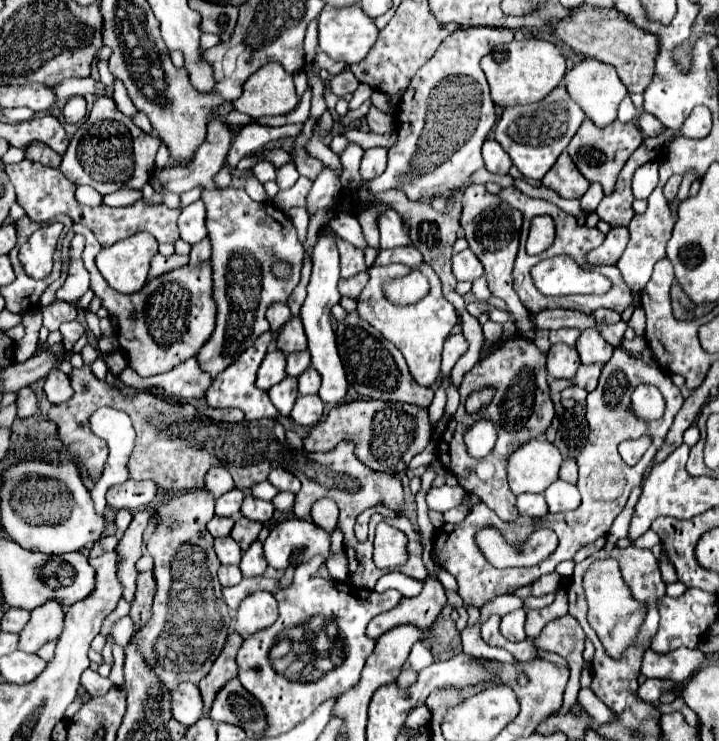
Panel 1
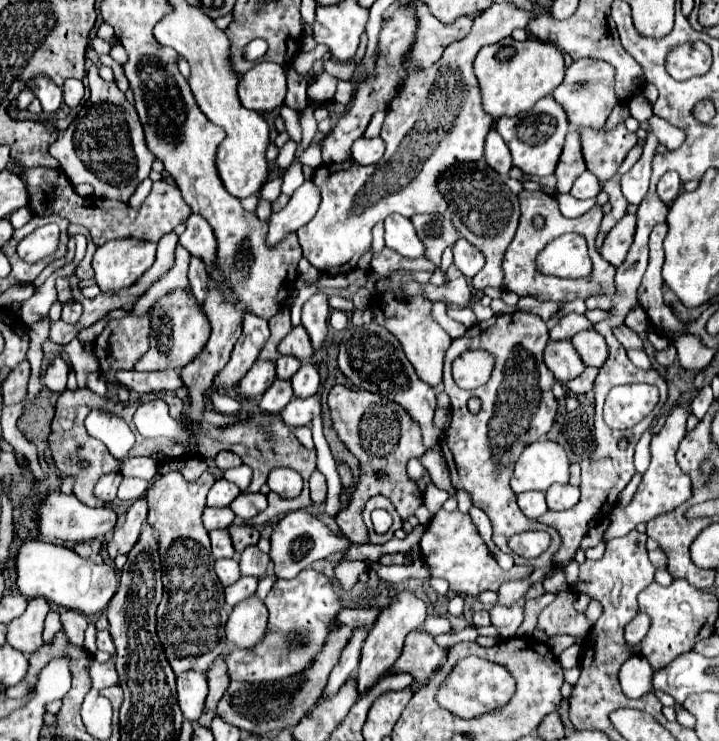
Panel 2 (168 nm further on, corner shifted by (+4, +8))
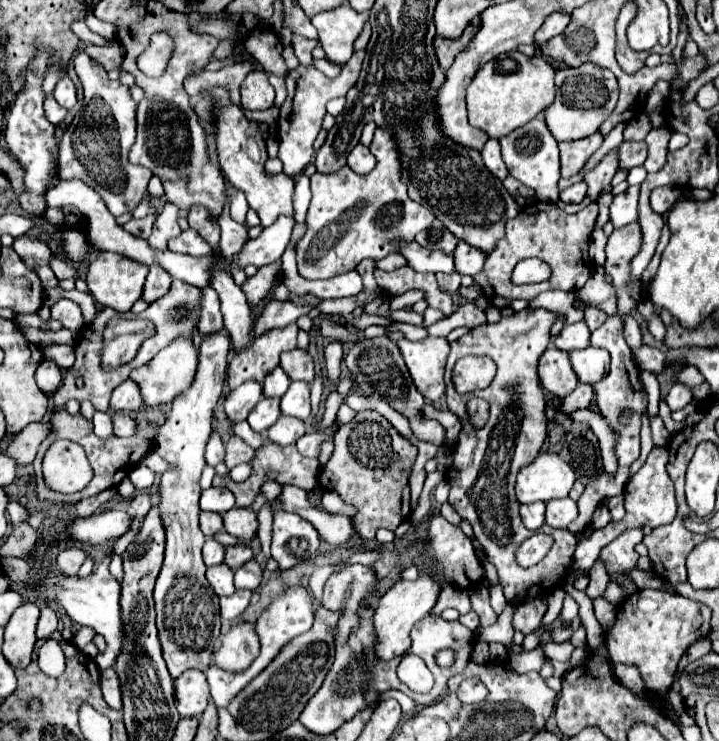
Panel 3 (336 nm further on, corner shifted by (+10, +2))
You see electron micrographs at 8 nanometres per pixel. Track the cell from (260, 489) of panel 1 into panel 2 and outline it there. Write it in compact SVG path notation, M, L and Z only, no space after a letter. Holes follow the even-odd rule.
M240 465L240 467L236 467L236 469L228 469L228 471L224 471L222 477L224 477L226 481L238 485L240 491L244 491L246 485L250 485L250 481L252 481L252 471L250 471L248 465Z

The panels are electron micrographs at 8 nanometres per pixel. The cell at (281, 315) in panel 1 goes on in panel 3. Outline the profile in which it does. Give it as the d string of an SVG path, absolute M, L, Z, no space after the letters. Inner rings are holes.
M290 323L282 329L270 329L258 337L248 351L234 355L228 365L228 387L236 389L250 379L262 383L264 377L278 365L280 353L296 347L296 333L296 323Z

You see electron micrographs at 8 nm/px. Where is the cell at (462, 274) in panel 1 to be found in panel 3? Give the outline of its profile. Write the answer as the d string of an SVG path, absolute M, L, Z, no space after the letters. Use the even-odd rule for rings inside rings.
M458 243L456 251L454 251L454 265L456 265L456 271L460 275L470 275L474 277L476 273L482 271L484 267L484 259L486 255L474 247L470 247L468 243Z

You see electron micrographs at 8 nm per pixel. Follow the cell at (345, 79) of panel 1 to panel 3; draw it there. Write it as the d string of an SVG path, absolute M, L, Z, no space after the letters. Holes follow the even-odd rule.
M356 51L352 59L342 67L342 73L336 79L324 77L316 67L304 67L300 65L294 73L286 77L288 93L292 93L292 103L288 105L288 97L284 107L280 109L280 119L278 119L278 139L280 139L280 151L278 159L284 163L286 175L294 177L298 175L314 157L314 139L318 131L322 129L322 117L326 113L326 103L336 97L346 97L348 89L356 83L360 67L362 67L364 51ZM290 109L290 113L288 113Z

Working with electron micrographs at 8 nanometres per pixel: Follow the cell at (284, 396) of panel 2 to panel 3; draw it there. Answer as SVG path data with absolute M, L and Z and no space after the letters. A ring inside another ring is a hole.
M264 397L248 415L248 423L256 433L266 431L270 425L274 425L280 417L280 399L278 397Z

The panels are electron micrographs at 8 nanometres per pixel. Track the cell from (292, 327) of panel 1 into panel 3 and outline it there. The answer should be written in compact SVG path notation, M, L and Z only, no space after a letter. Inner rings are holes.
M296 347L292 351L286 351L280 355L280 367L288 373L292 381L314 381L314 363L308 351Z

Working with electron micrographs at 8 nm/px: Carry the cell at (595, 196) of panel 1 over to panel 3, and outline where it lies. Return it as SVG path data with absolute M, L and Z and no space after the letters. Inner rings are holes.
M578 181L560 193L560 199L564 203L580 203L584 197L586 197L586 183L584 181Z

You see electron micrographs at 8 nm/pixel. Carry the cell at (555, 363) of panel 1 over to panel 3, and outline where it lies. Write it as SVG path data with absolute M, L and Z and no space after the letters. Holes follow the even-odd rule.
M548 347L540 357L538 377L542 387L556 397L566 397L578 385L578 377L570 365L568 353L556 347Z

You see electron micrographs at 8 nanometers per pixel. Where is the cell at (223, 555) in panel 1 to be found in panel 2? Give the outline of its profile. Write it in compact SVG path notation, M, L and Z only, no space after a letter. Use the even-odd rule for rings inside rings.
M226 529L210 531L210 541L212 541L212 555L216 559L220 559L220 557L234 557L236 555L236 551L232 547L232 541L230 541L230 533Z

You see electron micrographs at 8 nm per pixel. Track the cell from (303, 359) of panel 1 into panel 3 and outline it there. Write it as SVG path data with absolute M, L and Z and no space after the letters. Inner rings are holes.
M276 367L264 379L264 395L266 397L282 397L290 385L290 377L284 373L282 367Z

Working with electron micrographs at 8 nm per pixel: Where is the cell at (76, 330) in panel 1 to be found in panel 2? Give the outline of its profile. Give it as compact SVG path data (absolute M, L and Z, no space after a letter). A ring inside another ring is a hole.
M66 303L62 307L62 321L76 323L80 319L80 303Z

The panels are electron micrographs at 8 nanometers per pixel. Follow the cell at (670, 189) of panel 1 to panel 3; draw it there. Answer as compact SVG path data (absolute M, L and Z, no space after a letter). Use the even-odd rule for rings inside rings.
M664 185L664 187L656 187L650 195L650 205L656 213L664 215L672 209L672 205L682 197L682 189L680 187L672 187L672 185Z

